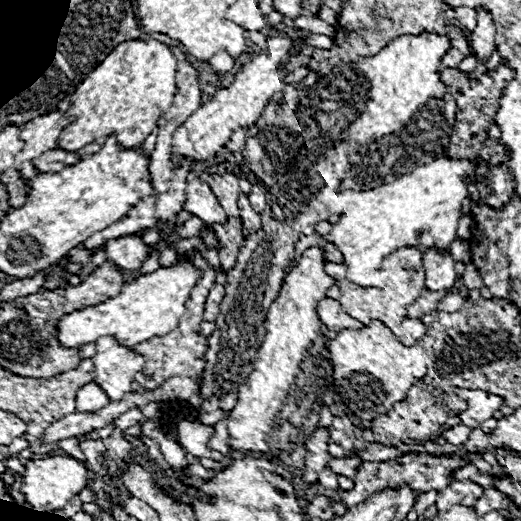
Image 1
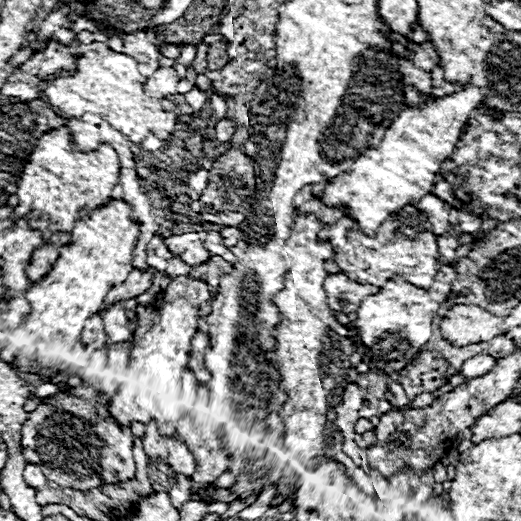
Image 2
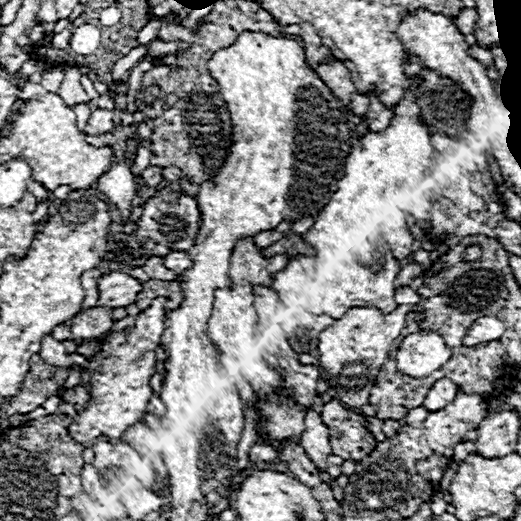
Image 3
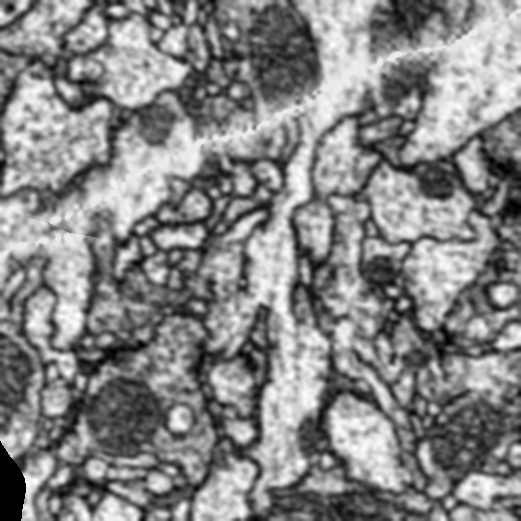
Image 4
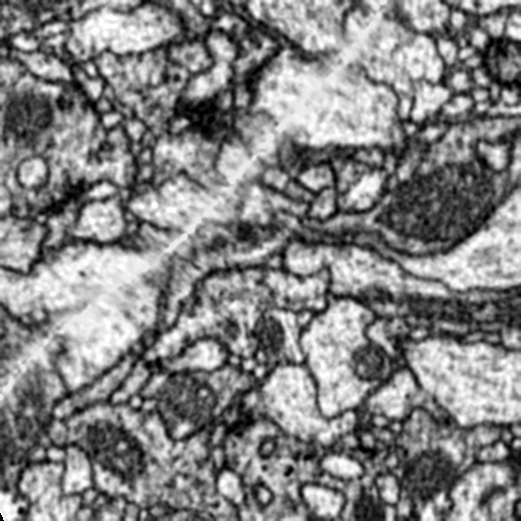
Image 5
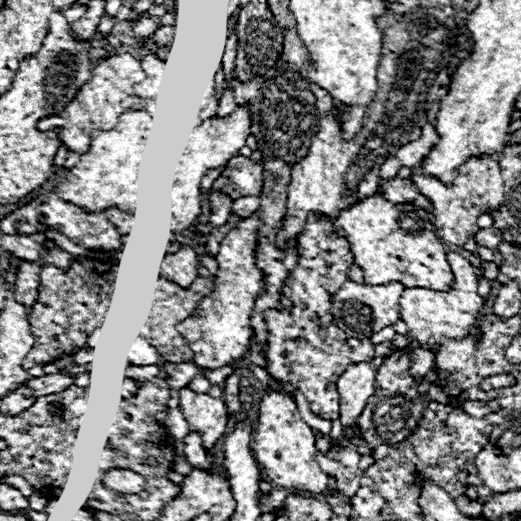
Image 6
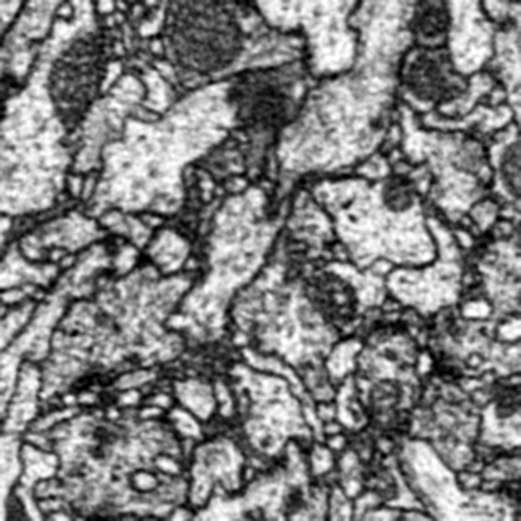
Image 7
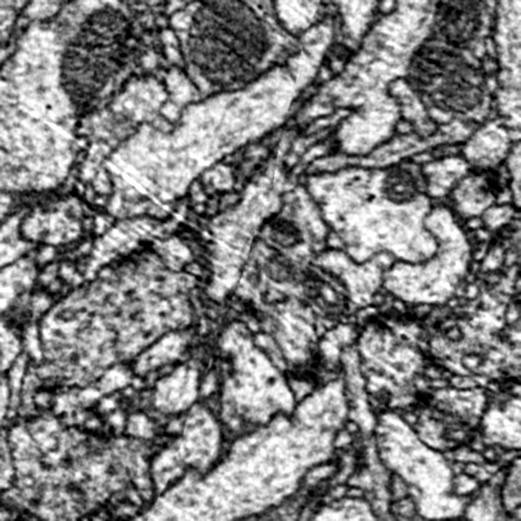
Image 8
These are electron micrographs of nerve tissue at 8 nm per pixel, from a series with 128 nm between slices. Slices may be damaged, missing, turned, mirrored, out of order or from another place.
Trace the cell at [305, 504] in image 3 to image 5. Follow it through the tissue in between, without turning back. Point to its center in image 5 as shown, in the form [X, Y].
[119, 312]

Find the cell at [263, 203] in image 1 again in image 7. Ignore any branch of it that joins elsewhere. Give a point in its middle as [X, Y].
[233, 184]

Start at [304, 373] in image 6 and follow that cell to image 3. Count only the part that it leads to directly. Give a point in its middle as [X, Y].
[275, 348]

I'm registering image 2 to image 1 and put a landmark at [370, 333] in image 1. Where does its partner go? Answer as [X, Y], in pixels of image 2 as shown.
[385, 294]

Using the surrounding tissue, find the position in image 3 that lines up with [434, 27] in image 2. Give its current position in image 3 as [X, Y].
[363, 72]

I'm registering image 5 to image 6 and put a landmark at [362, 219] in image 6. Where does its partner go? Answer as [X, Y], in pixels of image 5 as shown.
[356, 314]

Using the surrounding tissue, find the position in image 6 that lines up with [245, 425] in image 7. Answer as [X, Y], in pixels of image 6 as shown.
[248, 439]

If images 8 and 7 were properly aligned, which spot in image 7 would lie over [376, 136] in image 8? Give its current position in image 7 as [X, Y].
[366, 137]

